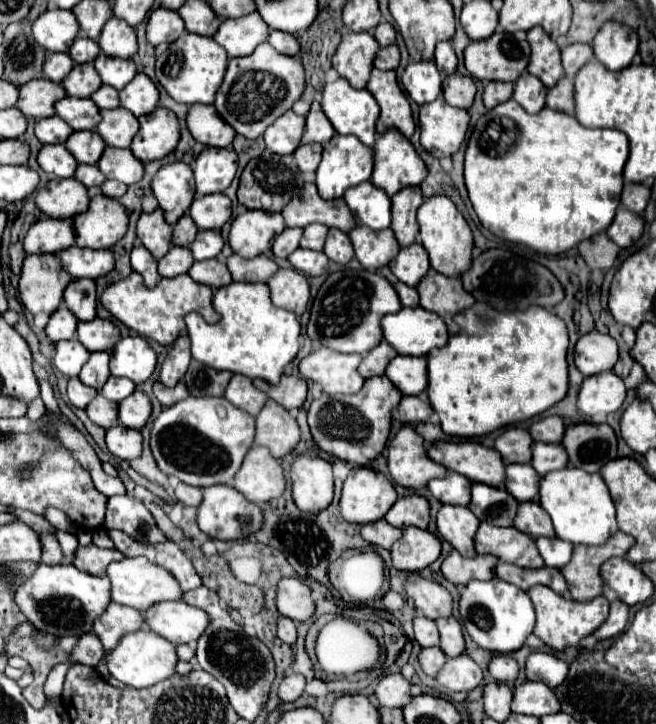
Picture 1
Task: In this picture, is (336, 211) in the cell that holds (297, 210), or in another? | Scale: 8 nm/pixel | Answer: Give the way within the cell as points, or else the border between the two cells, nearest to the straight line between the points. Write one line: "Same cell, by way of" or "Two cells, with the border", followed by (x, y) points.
Same cell, by way of (316, 206)

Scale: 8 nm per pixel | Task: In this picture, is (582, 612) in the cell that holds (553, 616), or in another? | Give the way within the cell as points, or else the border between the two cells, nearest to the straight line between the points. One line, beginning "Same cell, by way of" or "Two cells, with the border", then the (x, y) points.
Same cell, by way of (560, 613), (575, 617)

